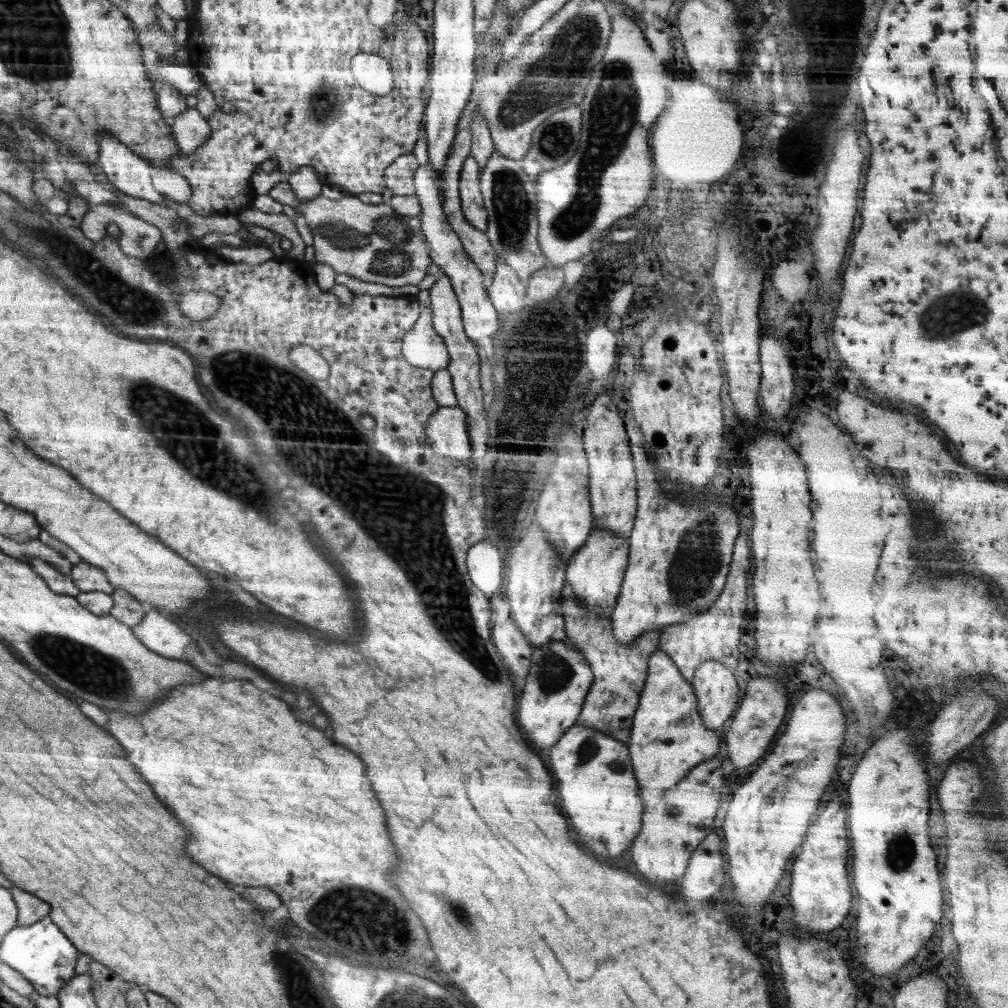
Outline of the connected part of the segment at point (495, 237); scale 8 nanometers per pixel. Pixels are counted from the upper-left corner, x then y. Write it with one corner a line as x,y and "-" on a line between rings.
494,151
484,170
480,171
479,189
484,200
487,213
486,237
500,257
514,270
523,281
527,281
532,274
548,266
548,260
540,250
537,241
537,196
535,181
523,171
520,161
505,157
498,151

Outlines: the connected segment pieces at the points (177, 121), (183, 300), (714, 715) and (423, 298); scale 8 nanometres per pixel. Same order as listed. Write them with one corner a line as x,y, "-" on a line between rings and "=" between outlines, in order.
187,107
187,109
174,119
169,121
174,140
178,143
181,154
194,152
202,146
211,135
211,128
206,118
200,115
198,109
=
186,291
177,298
177,305
182,314
194,322
208,320
214,316
220,303
217,294
206,291
=
706,661
695,670
692,688
703,725
720,730
724,722
730,721
740,698
732,670
720,661
=
419,290
416,301
419,304
419,318
403,338
402,356
412,367
433,371
445,369
450,363
450,354
442,337
433,327
430,291

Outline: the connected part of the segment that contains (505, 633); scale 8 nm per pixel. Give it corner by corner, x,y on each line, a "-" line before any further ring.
508,618
504,623
495,624
491,627
491,637
506,668
518,678
528,676
534,648
515,620

